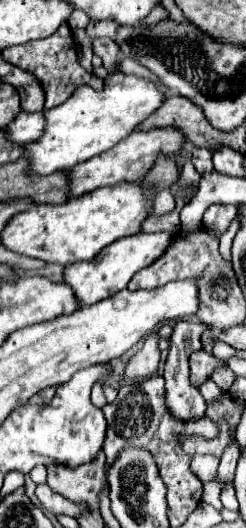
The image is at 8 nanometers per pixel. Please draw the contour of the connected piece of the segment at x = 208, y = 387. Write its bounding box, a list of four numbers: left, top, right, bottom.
[198,380,224,402]

